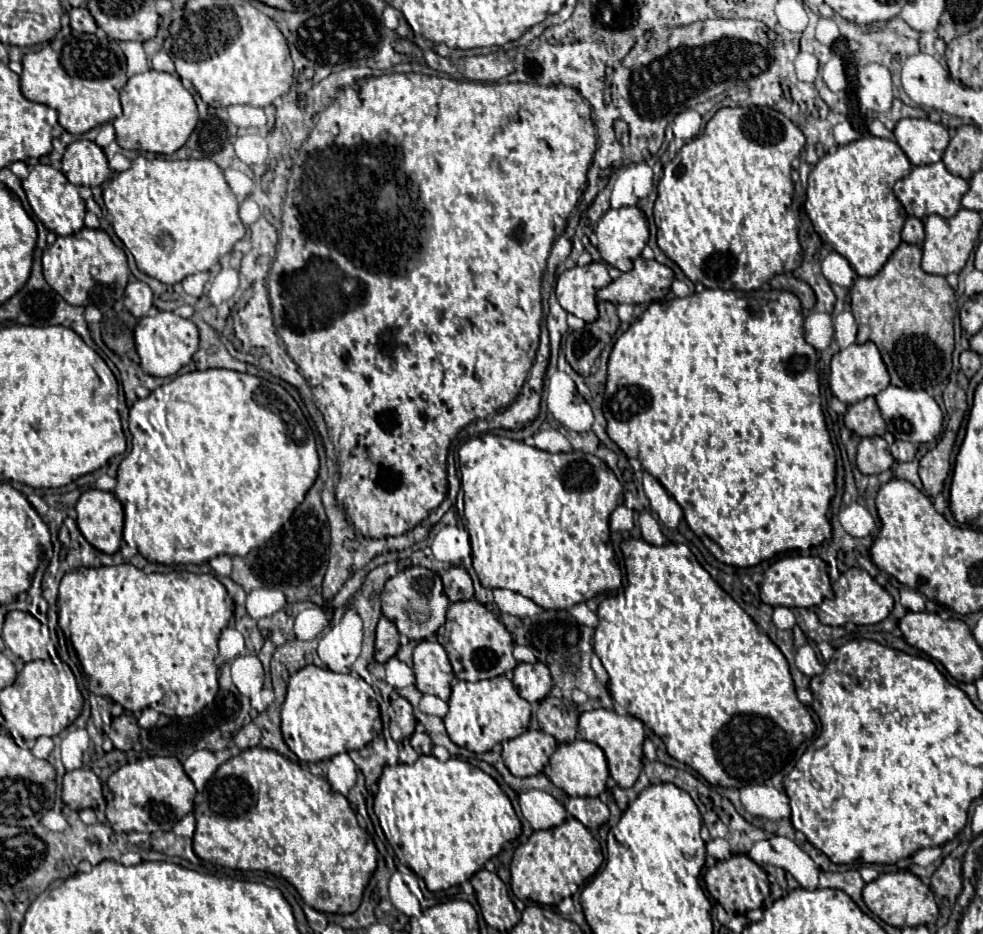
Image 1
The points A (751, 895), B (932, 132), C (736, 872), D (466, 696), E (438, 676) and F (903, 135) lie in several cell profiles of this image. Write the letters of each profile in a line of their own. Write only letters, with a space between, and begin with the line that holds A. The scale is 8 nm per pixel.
A C
B F
D
E

